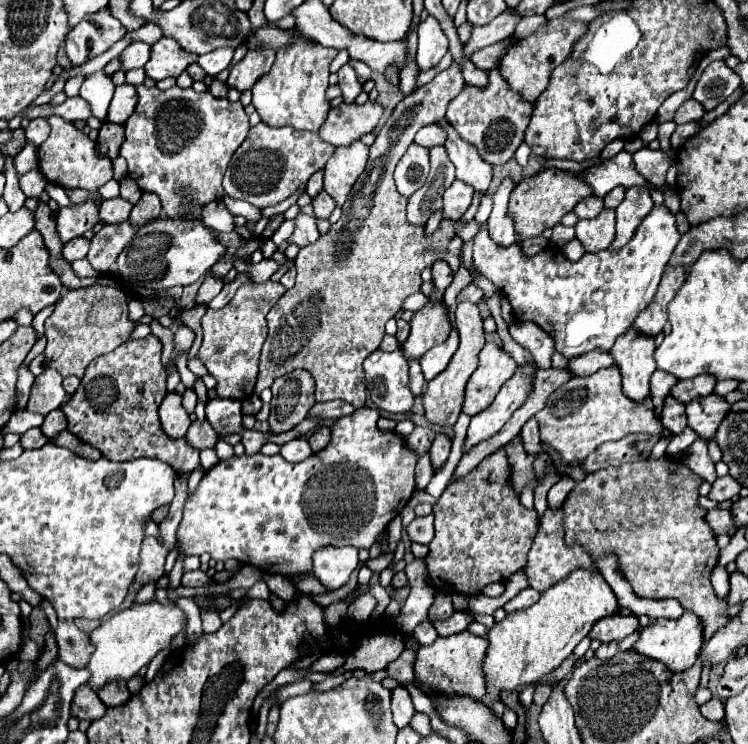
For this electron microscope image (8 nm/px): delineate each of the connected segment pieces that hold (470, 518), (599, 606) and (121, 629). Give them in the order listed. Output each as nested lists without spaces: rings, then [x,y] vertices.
[[[504,450],[484,458],[464,478],[452,480],[434,504],[436,536],[428,544],[428,576],[438,592],[474,596],[486,584],[506,582],[526,564],[538,532],[536,510],[526,510],[508,484],[510,468]]]
[[[578,570],[578,572],[572,572],[568,578],[560,580],[558,584],[554,584],[554,588],[548,588],[546,592],[542,592],[542,598],[528,610],[512,612],[502,622],[496,622],[488,634],[490,644],[488,644],[484,662],[482,662],[484,682],[486,682],[486,698],[500,700],[502,692],[516,692],[518,688],[524,688],[524,686],[540,680],[542,676],[550,674],[552,670],[556,670],[572,654],[572,650],[578,646],[578,642],[588,636],[594,622],[604,616],[614,614],[616,608],[618,608],[618,602],[616,602],[612,588],[608,588],[608,582],[600,574]]]
[[[158,602],[130,606],[128,610],[114,614],[110,620],[90,632],[90,644],[94,646],[94,652],[90,654],[90,660],[86,664],[86,668],[90,670],[90,680],[86,682],[86,686],[100,690],[110,680],[130,680],[160,650],[170,648],[172,636],[176,636],[184,624],[186,616],[178,606],[162,606]]]

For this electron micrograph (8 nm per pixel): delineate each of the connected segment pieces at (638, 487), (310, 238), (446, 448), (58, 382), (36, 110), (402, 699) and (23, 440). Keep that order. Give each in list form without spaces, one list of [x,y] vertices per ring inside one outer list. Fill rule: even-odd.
[[[664,454],[658,460],[644,458],[638,462],[628,462],[622,466],[608,466],[600,472],[590,474],[582,482],[576,482],[574,490],[566,496],[562,512],[564,512],[564,530],[568,546],[582,546],[592,560],[614,556],[620,572],[632,584],[634,594],[640,598],[676,598],[686,610],[696,612],[704,620],[704,636],[706,640],[724,624],[732,620],[728,616],[728,598],[716,596],[710,574],[718,564],[718,544],[716,534],[706,522],[708,510],[698,506],[698,488],[704,480],[694,474],[682,460],[676,460]],[[676,464],[672,472],[670,466]]]
[[[298,214],[298,218],[296,218],[296,230],[294,230],[294,234],[290,236],[288,242],[294,242],[294,244],[298,244],[300,248],[304,248],[304,246],[316,242],[318,238],[320,238],[320,230],[318,230],[318,226],[316,226],[314,216]]]
[[[438,434],[436,436],[436,440],[432,442],[432,448],[430,448],[430,460],[432,460],[434,468],[438,468],[438,466],[444,464],[444,460],[450,454],[450,446],[452,446],[450,436],[446,436],[446,434]]]
[[[46,368],[40,376],[36,376],[26,410],[46,416],[48,412],[60,408],[64,398],[66,398],[66,392],[62,388],[62,376],[56,370]]]
[[[72,96],[72,98],[66,98],[66,102],[60,104],[60,106],[42,104],[42,106],[30,106],[30,108],[24,110],[24,118],[26,120],[38,118],[38,116],[44,116],[44,118],[60,116],[60,118],[64,118],[68,122],[74,122],[74,120],[88,120],[92,114],[90,114],[88,102],[84,98]]]
[[[396,686],[392,690],[392,714],[394,714],[394,722],[398,728],[404,728],[406,724],[410,724],[414,706],[412,706],[410,694],[404,686]]]
[[[30,428],[30,430],[26,430],[26,432],[20,436],[20,444],[22,444],[24,448],[42,448],[46,442],[48,442],[48,440],[46,440],[46,436],[42,434],[40,428]]]

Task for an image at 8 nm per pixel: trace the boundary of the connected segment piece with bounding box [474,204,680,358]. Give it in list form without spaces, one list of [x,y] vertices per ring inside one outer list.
[[[662,204],[662,206],[654,206],[650,210],[650,214],[640,222],[634,238],[620,252],[602,250],[598,254],[584,254],[578,262],[572,264],[556,246],[548,246],[542,252],[528,258],[528,256],[524,256],[524,252],[518,244],[500,246],[490,238],[490,234],[486,230],[480,230],[474,236],[474,264],[500,290],[500,294],[508,298],[516,320],[536,322],[542,330],[546,330],[554,338],[556,350],[560,354],[564,354],[566,358],[572,358],[572,356],[586,354],[594,348],[608,352],[612,348],[614,340],[632,326],[636,314],[642,308],[646,308],[646,304],[656,294],[660,276],[662,276],[678,240],[680,240],[680,232],[676,228],[676,218]]]

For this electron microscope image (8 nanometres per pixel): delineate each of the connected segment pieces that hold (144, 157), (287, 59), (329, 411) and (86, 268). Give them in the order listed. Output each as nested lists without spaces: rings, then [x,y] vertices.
[[[144,84],[136,86],[136,90],[138,104],[128,122],[124,122],[126,142],[120,148],[120,156],[128,162],[130,178],[136,176],[142,190],[158,194],[170,218],[172,214],[174,218],[180,216],[184,210],[178,196],[178,188],[182,186],[186,190],[190,186],[192,198],[200,206],[220,200],[224,196],[222,176],[226,166],[250,130],[244,106],[228,98],[216,98],[210,90],[198,94],[192,88],[172,86],[158,90],[146,88]]]
[[[294,36],[288,48],[280,48],[276,62],[252,86],[252,104],[268,126],[292,126],[296,130],[318,130],[330,110],[326,100],[330,62],[338,54],[336,48],[326,48],[308,38]]]
[[[336,399],[333,401],[316,403],[309,411],[307,417],[324,419],[338,419],[340,416],[350,415],[356,409],[346,401]]]
[[[86,258],[72,262],[72,270],[76,272],[76,276],[78,276],[78,278],[86,278],[86,276],[96,276],[96,272],[94,272],[94,270],[90,268],[90,262],[88,262]]]

